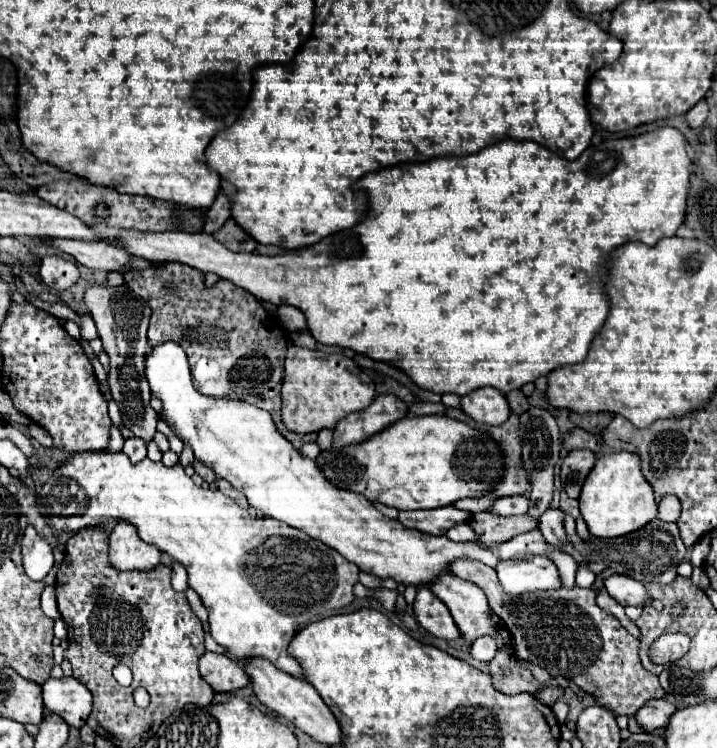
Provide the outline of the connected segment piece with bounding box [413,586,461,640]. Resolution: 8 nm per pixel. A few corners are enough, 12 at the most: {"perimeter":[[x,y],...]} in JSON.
{"perimeter":[[427,586],[413,608],[435,638],[461,636],[447,606]]}

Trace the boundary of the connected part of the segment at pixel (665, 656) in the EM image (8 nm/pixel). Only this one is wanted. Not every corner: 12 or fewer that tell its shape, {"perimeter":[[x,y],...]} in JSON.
{"perimeter":[[661,634],[649,650],[653,664],[669,664],[685,654],[685,634]]}

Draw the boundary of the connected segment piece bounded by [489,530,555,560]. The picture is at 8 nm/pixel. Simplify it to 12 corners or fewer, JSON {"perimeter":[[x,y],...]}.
{"perimeter":[[539,530],[489,548],[497,558],[527,558],[549,554]]}

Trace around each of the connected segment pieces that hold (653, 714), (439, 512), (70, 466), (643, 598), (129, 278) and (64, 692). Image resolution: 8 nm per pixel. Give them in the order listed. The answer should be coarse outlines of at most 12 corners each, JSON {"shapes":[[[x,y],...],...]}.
{"shapes":[[[649,700],[635,720],[645,732],[665,728],[675,706]],[[453,506],[399,512],[399,522],[431,535],[445,535],[471,512]],[[69,456],[39,508],[107,520],[185,566],[241,662],[287,654],[359,568],[181,464]],[[629,576],[605,578],[605,590],[621,606],[645,606],[645,586]],[[187,264],[125,270],[149,344],[183,346],[195,388],[281,422],[289,338],[229,280]],[[73,676],[49,678],[43,704],[71,728],[93,708],[91,692]]]}

